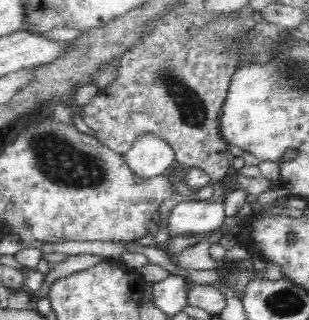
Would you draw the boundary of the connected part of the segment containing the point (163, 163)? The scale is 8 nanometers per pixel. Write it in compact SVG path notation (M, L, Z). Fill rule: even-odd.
M152 134L137 137L124 156L132 172L140 178L161 175L176 159L174 148Z

